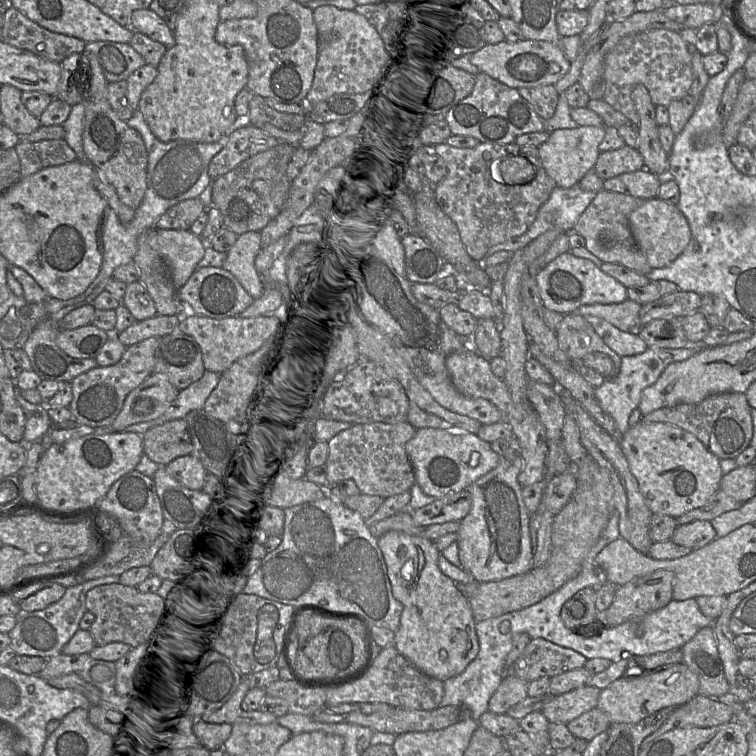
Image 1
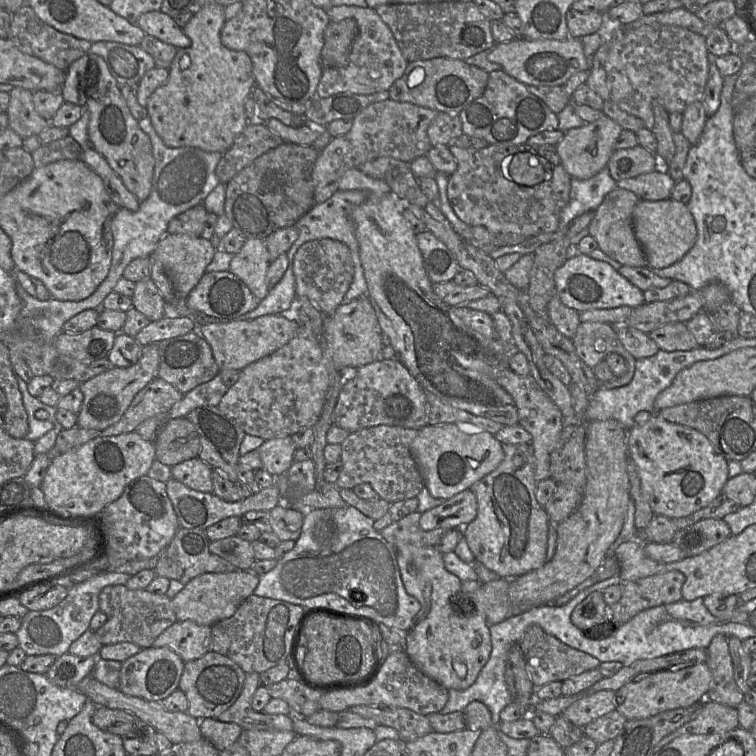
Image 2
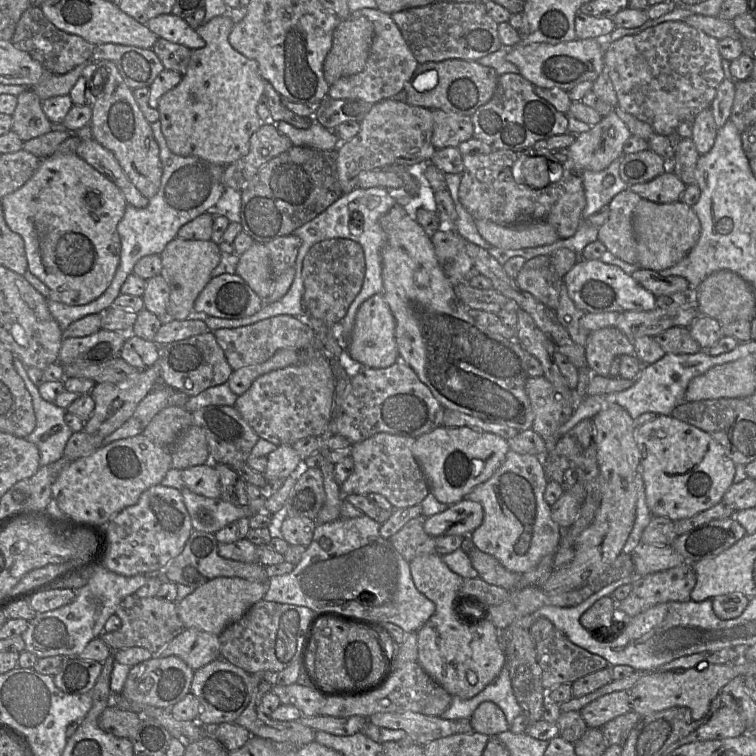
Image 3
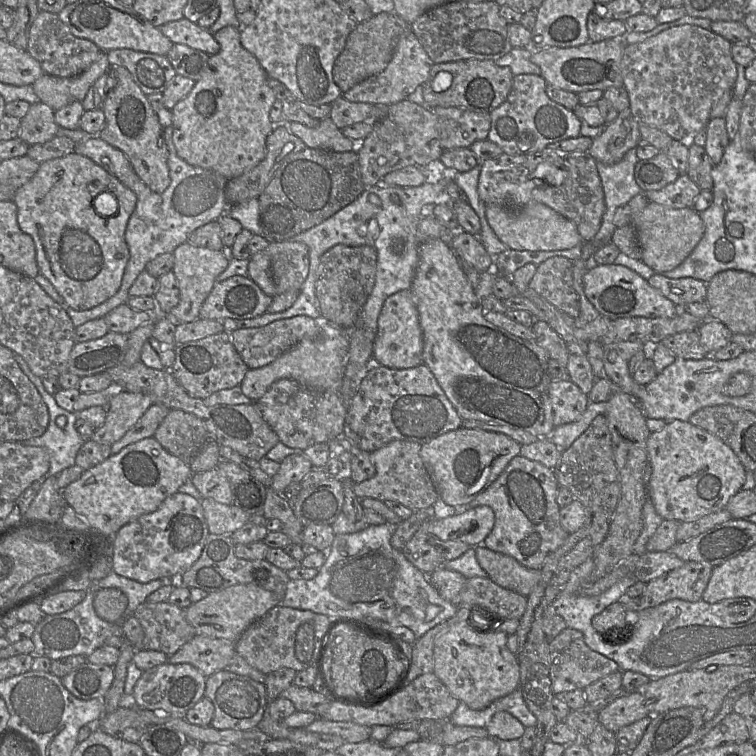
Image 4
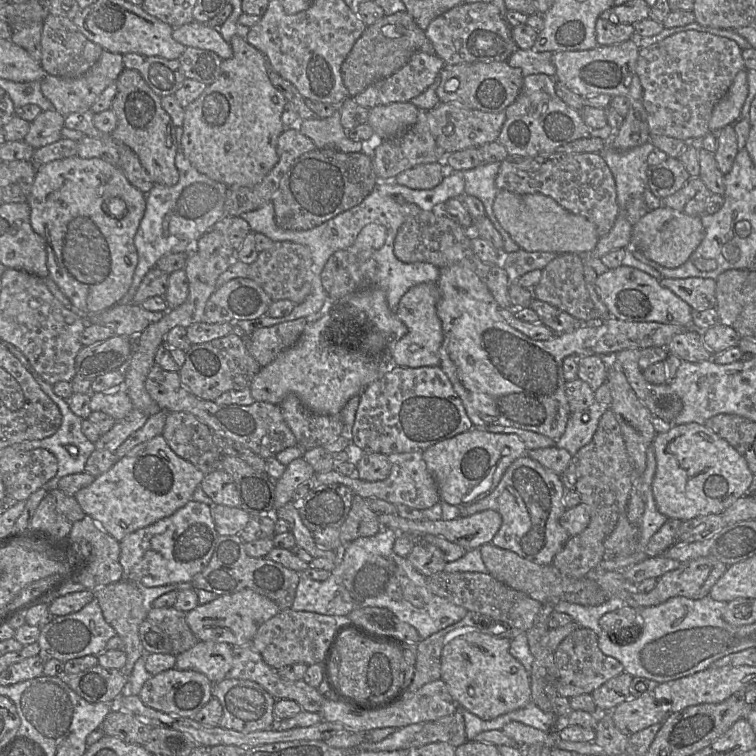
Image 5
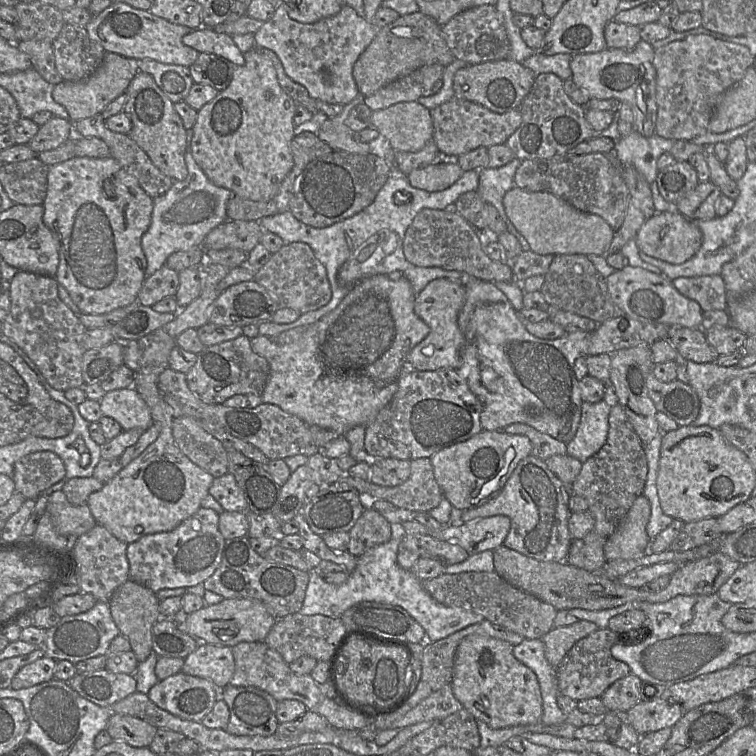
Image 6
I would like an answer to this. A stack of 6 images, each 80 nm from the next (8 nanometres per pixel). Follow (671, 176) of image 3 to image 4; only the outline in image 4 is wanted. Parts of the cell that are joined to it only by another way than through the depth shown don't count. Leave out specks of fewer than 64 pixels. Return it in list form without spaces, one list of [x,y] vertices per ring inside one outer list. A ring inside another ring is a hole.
[[[686,174],[660,190],[643,191],[646,198],[670,208],[691,208],[701,189]]]

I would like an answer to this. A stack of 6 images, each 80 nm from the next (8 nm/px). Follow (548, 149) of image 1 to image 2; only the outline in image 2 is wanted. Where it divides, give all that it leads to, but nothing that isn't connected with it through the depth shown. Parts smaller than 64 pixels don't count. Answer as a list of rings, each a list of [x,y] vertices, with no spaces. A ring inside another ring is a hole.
[[[603,115],[599,120],[564,132],[562,140],[555,145],[560,164],[572,179],[586,180],[603,170],[615,151],[615,142],[623,128]]]

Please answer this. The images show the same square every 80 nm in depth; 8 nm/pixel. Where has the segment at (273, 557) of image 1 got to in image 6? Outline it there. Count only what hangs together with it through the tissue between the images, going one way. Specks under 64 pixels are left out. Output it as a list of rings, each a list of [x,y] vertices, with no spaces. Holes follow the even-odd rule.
[[[393,527],[391,539],[359,556],[356,567],[349,572],[347,580],[342,584],[325,582],[321,577],[322,571],[308,571],[309,582],[299,613],[340,618],[345,611],[363,602],[391,604],[406,610],[424,628],[426,636],[423,640],[429,639],[431,642],[485,620],[480,614],[456,606],[446,606],[435,600],[411,570],[403,569],[398,564],[397,555],[401,539],[401,533]]]

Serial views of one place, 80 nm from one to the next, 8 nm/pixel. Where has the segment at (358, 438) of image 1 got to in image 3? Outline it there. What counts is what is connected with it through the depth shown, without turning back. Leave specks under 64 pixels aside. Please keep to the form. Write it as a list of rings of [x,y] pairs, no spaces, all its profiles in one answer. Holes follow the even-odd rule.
[[[389,433],[374,436],[350,445],[348,454],[353,459],[351,475],[340,484],[342,494],[363,495],[377,493],[395,508],[407,508],[422,503],[430,493],[429,482],[412,453],[415,438]]]

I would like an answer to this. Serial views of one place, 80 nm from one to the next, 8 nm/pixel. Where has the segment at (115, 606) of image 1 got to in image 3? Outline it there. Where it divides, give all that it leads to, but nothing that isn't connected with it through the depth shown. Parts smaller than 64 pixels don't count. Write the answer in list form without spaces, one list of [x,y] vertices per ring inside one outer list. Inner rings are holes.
[[[137,594],[128,595],[121,600],[115,614],[121,620],[120,627],[100,636],[100,639],[112,651],[129,647],[142,647],[151,653],[155,653],[185,629],[178,616],[175,603],[158,596],[140,597]]]

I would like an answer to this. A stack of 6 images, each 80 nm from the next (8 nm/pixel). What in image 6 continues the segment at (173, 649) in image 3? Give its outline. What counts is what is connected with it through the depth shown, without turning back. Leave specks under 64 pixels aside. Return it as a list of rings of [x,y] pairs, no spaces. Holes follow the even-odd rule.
[[[200,642],[197,649],[184,658],[182,672],[210,681],[218,690],[230,685],[235,670],[232,649]]]

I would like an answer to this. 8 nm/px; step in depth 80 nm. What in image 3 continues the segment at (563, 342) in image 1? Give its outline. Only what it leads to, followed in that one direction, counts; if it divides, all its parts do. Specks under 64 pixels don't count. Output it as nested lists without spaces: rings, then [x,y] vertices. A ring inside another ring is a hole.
[[[616,326],[606,327],[589,332],[584,345],[587,366],[593,373],[603,377],[610,377],[610,368],[617,356],[629,355],[635,356],[635,347]]]

